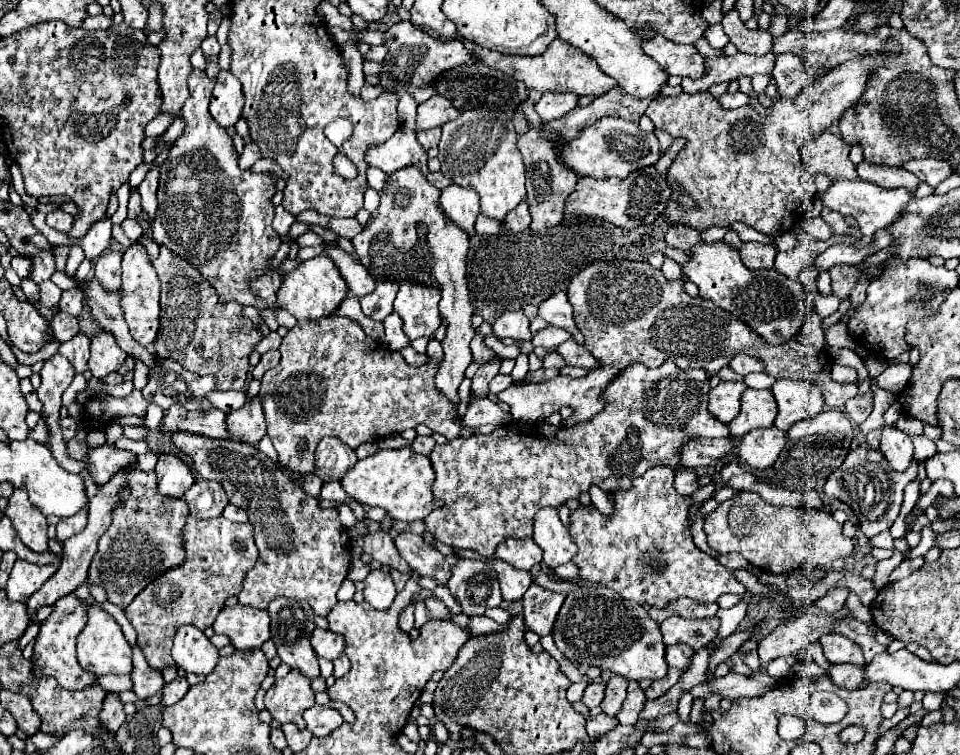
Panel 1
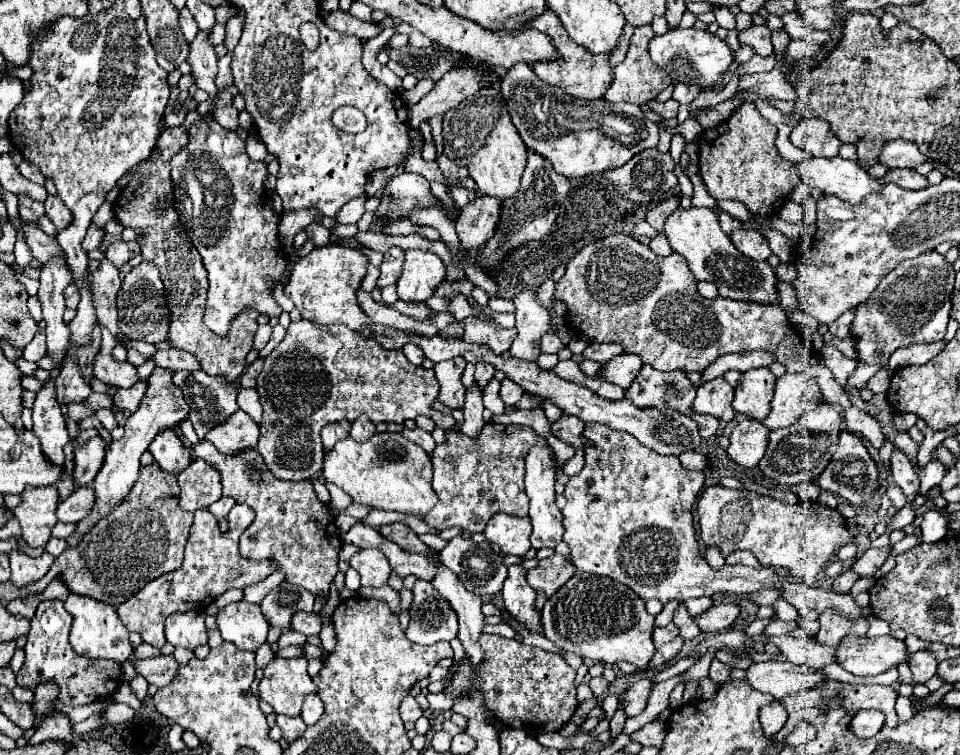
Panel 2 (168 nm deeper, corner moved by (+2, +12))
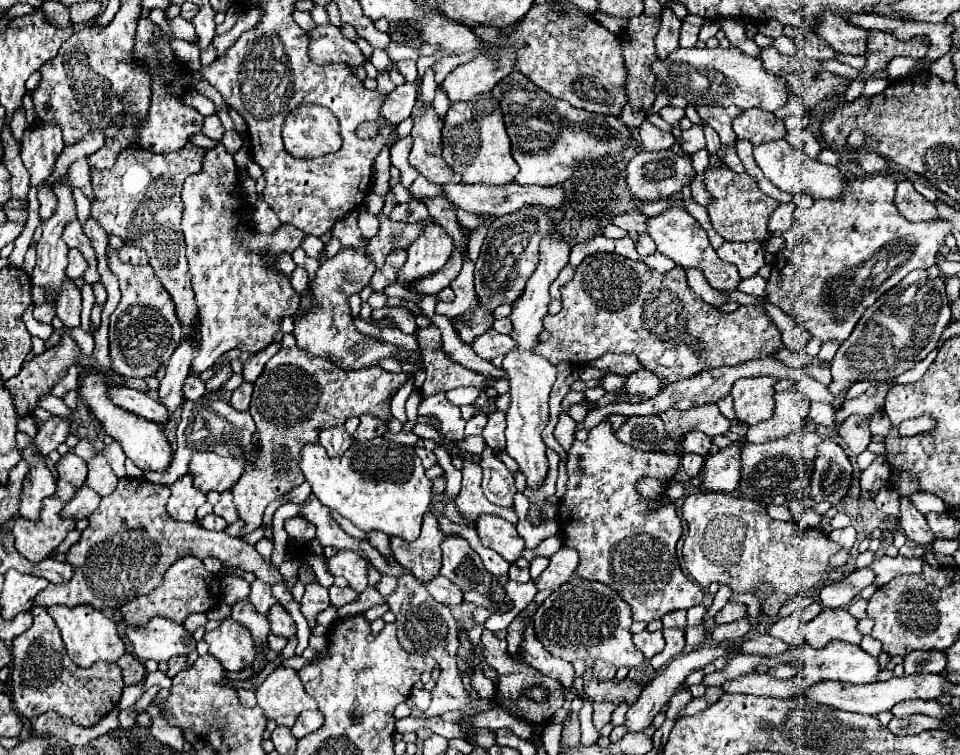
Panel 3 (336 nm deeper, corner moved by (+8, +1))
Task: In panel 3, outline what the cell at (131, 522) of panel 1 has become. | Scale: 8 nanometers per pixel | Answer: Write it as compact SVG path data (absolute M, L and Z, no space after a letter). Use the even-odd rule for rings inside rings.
M122 477L116 491L100 499L100 505L88 519L88 527L82 531L80 541L66 551L66 563L72 565L74 577L62 585L50 583L42 593L38 593L38 597L34 597L34 605L92 605L98 611L116 611L126 601L146 595L162 585L166 569L182 555L196 555L200 559L214 555L226 565L240 565L246 571L254 571L264 583L284 581L278 569L272 567L270 561L262 559L256 549L240 537L230 537L226 531L206 531L198 523L174 521L166 513L168 497L168 485Z

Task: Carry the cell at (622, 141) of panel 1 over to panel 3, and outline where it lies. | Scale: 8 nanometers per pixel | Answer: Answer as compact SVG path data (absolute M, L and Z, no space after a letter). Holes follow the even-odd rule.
M512 71L508 77L504 77L492 89L492 95L500 101L500 107L502 107L504 125L512 141L512 157L520 167L520 173L516 175L514 181L520 185L542 185L542 187L562 185L574 173L574 169L578 167L578 161L604 161L614 153L622 153L622 149L626 149L626 145L632 141L632 129L626 127L620 117L596 115L584 109L576 109L568 101L552 97L550 93L530 83L520 71Z

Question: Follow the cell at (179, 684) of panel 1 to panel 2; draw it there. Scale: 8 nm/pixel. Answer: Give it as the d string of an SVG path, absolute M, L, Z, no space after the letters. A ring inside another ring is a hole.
M156 656L156 658L144 658L144 660L130 660L134 670L148 680L148 684L154 686L168 686L172 682L178 664L174 656Z

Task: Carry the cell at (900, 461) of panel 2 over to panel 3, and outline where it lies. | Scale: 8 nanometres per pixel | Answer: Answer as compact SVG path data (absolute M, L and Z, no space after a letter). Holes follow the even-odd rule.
M902 495L900 497L900 515L898 515L898 525L902 527L902 531L906 533L908 539L916 541L918 545L926 545L932 543L936 537L930 531L924 515L912 505L910 497Z

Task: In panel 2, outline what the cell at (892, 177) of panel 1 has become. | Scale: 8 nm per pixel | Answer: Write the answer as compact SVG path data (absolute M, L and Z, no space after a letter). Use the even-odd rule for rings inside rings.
M900 168L900 170L890 170L882 180L886 182L894 182L904 190L922 190L928 188L928 180L926 176L920 176L918 172L910 170L910 168Z

